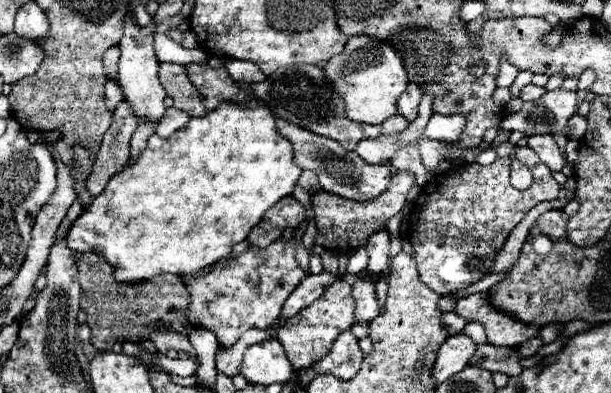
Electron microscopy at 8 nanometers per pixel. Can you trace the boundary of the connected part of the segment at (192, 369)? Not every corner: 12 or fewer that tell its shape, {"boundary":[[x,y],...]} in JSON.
{"boundary":[[158,354],[158,364],[168,374],[194,376],[200,360],[188,356],[186,360],[170,360]]}

